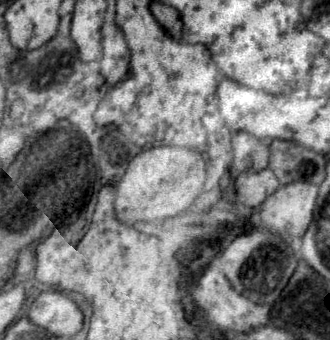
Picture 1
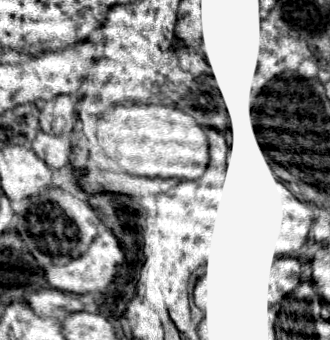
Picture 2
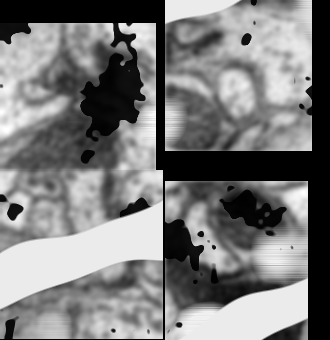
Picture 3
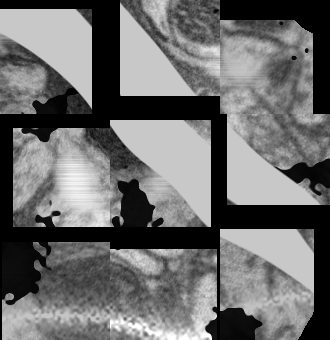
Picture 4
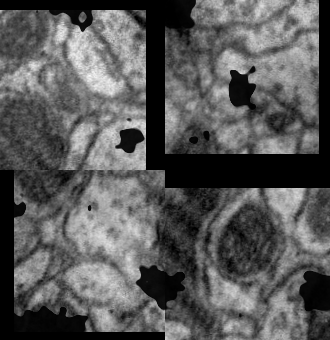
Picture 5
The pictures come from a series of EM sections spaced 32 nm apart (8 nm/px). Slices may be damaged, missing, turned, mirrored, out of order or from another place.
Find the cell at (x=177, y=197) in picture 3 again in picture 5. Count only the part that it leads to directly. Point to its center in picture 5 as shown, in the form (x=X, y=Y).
(x=246, y=327)

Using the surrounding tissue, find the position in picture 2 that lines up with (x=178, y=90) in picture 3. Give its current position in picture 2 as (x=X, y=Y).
(x=274, y=338)

